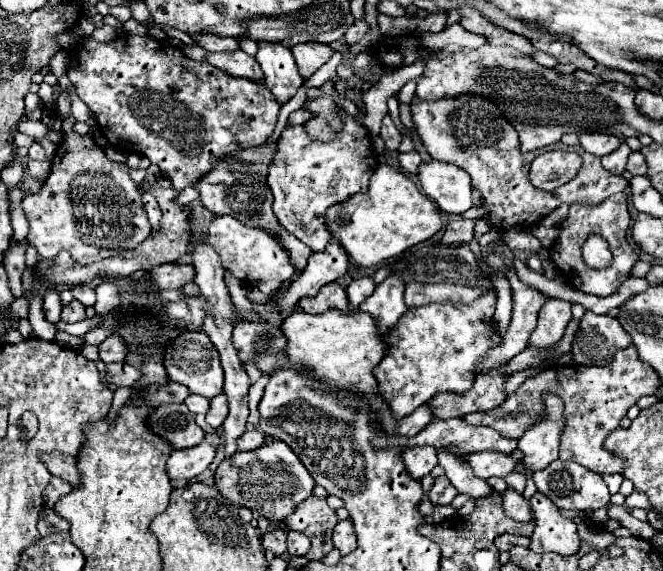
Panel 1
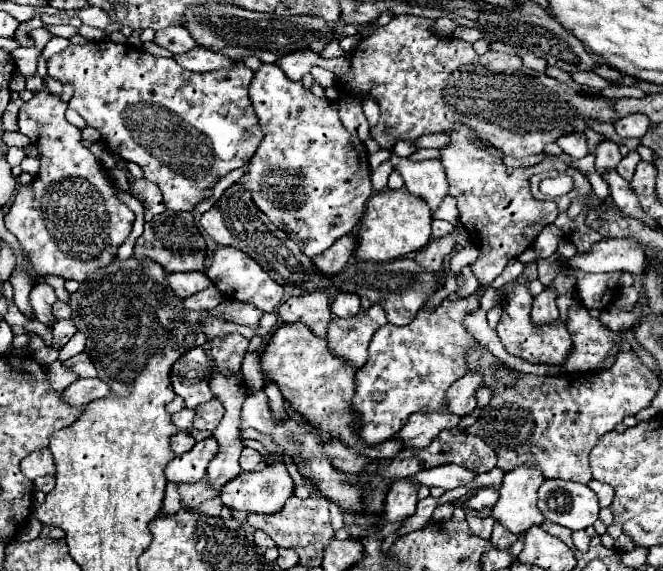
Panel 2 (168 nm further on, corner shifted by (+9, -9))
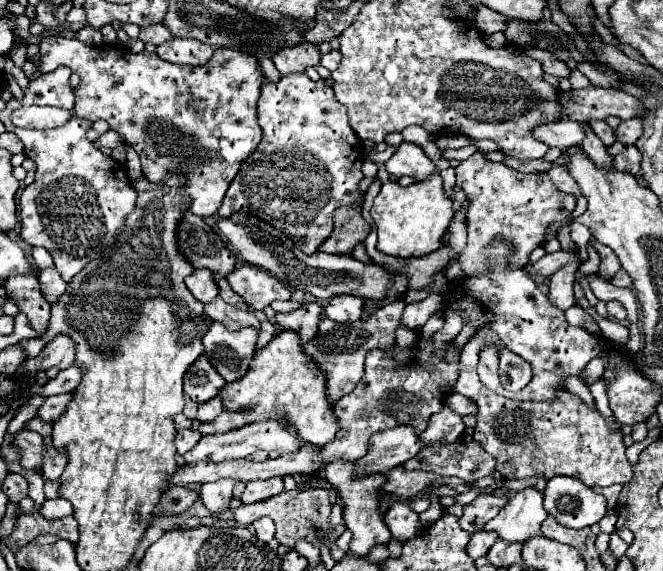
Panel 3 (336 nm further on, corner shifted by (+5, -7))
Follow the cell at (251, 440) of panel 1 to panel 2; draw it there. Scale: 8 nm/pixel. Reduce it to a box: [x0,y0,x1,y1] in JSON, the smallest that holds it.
[240,448,262,470]

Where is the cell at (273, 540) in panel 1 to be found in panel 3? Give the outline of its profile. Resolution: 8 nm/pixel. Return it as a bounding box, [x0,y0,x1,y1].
[252,518,274,542]

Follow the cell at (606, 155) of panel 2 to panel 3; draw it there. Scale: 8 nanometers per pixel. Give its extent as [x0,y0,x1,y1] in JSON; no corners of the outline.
[590,120,616,146]

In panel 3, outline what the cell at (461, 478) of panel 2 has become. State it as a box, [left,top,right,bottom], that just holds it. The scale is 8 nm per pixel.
[384,466,438,498]

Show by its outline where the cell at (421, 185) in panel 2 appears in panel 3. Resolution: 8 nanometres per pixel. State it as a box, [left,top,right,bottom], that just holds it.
[386,142,434,180]

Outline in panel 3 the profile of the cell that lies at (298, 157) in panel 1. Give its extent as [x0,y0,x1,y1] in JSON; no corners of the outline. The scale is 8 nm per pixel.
[218,74,364,254]

